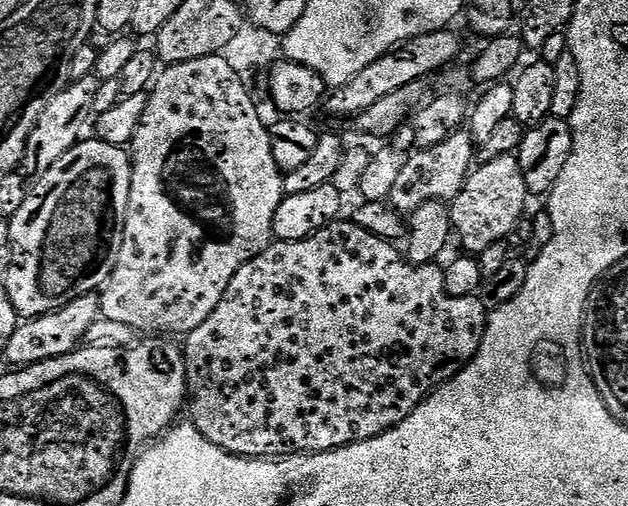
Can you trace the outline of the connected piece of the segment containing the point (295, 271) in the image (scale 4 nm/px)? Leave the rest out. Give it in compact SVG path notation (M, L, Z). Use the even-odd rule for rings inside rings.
M338 219L332 221L326 229L302 241L274 240L259 256L251 258L247 264L243 267L239 267L239 271L235 275L235 279L231 279L231 283L227 287L227 291L223 295L219 307L215 307L215 311L211 311L211 315L207 319L203 319L203 323L199 323L199 327L195 327L195 331L191 331L184 338L183 348L185 351L185 380L187 382L187 413L189 409L190 415L193 416L190 417L191 424L193 424L208 441L215 443L228 453L234 453L237 457L288 459L294 455L326 453L327 451L338 449L344 445L350 445L356 441L375 439L379 435L383 435L387 430L395 428L399 423L403 423L403 419L407 419L411 415L411 411L415 411L415 407L419 407L423 404L429 394L434 393L439 386L445 385L455 375L459 375L459 371L463 371L475 359L475 355L481 346L485 329L489 326L490 310L487 308L482 298L477 295L456 297L448 291L447 283L445 282L446 270L442 268L440 264L415 265L403 256L402 250L400 253L400 251L396 249L398 246L394 244L392 240L376 237L371 231L365 230L363 227L357 225L353 219L345 220L346 219Z

